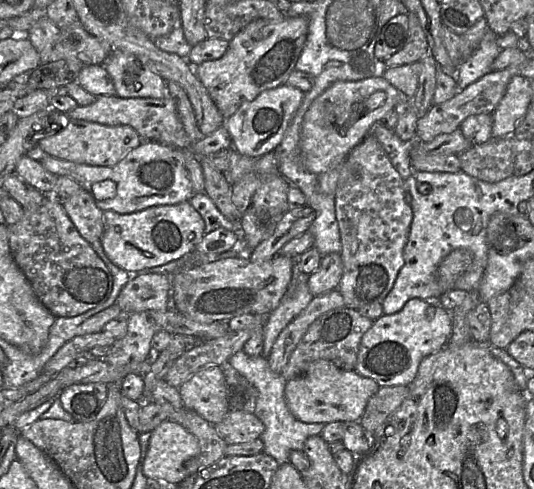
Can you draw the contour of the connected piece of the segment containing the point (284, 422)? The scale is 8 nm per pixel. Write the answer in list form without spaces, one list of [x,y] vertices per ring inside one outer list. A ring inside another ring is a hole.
[[[241,350],[232,355],[227,362],[258,391],[258,396],[250,409],[265,427],[260,437],[264,443],[264,454],[271,456],[279,465],[282,465],[289,462],[292,451],[303,451],[309,437],[321,434],[325,424],[303,423],[291,414],[285,398],[287,381],[281,373],[271,370],[267,358],[251,357]]]

